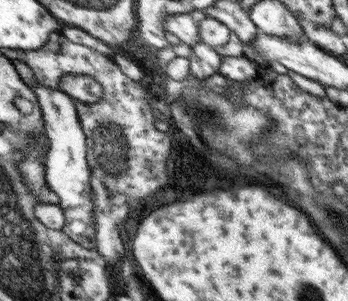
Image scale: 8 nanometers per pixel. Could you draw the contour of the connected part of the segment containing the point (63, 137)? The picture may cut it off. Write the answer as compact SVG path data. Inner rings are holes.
M37 82L31 86L40 97L44 107L46 129L50 137L50 149L47 158L48 184L61 197L61 207L65 209L67 225L63 231L69 234L73 241L77 241L86 249L99 246L97 241L98 221L96 220L95 202L92 197L94 189L92 178L94 172L90 166L88 135L81 123L80 113L76 100L63 90L55 90Z

